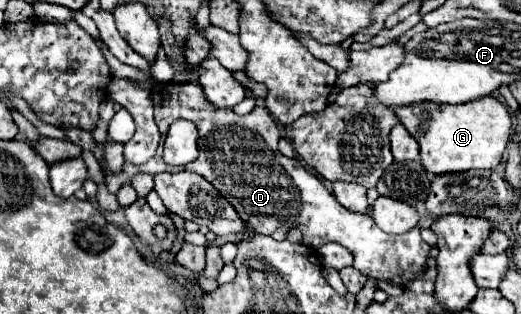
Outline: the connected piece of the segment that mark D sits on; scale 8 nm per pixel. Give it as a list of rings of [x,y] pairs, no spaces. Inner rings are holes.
[[[173,81],[153,87],[151,99],[161,139],[167,137],[169,125],[181,117],[197,123],[201,131],[201,153],[199,159],[189,163],[185,169],[203,175],[221,195],[225,195],[255,233],[273,235],[273,231],[283,223],[281,213],[297,213],[297,229],[301,229],[305,245],[319,249],[327,241],[341,243],[355,255],[357,271],[369,279],[409,285],[425,273],[431,245],[421,239],[419,227],[403,235],[389,235],[375,225],[373,217],[347,211],[325,189],[319,177],[309,173],[305,167],[295,165],[299,163],[297,159],[289,159],[279,153],[277,143],[281,133],[265,107],[255,107],[247,115],[237,115],[233,109],[215,109],[205,99],[199,83]]]

